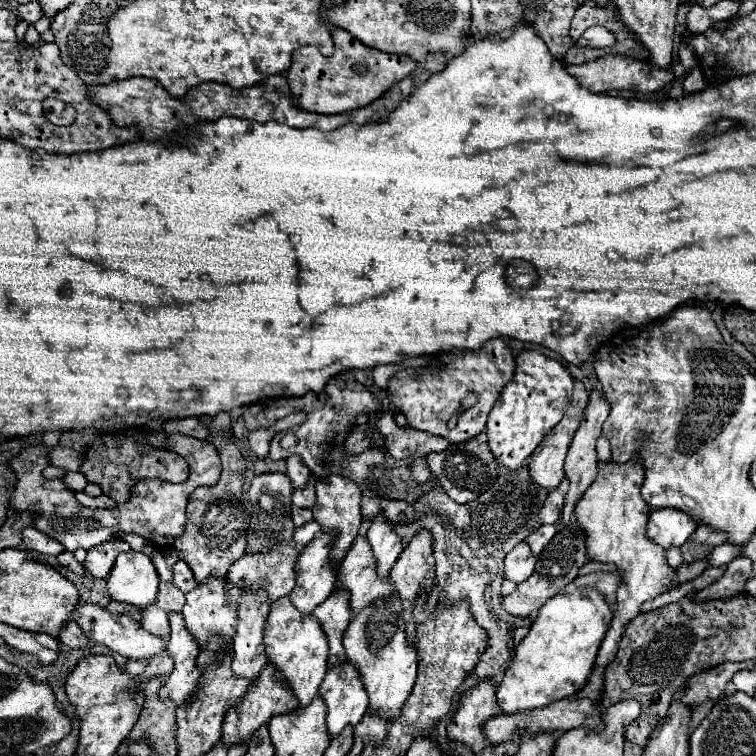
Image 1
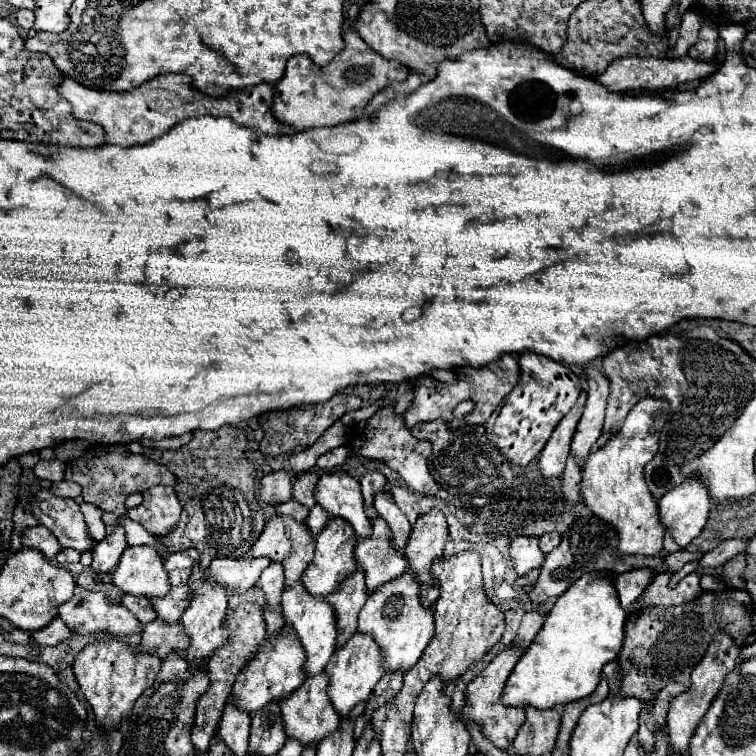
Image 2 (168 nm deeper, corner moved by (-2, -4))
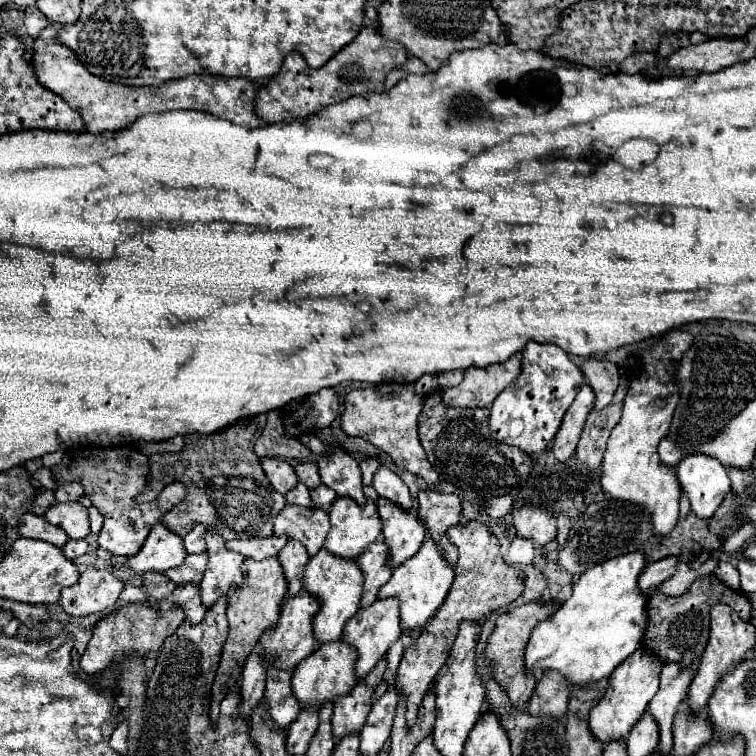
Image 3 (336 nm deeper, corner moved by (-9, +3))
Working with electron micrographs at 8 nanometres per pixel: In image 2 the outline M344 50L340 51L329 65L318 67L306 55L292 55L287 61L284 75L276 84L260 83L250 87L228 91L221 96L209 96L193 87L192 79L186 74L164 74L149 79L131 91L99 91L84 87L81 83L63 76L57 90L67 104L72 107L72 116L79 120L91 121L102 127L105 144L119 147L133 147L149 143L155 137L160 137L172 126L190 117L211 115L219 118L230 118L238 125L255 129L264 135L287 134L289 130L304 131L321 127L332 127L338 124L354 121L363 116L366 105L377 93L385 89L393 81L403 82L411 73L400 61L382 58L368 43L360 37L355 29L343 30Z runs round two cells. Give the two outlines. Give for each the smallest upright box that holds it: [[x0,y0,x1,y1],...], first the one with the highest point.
[[271,29,411,131],[57,74,289,147]]

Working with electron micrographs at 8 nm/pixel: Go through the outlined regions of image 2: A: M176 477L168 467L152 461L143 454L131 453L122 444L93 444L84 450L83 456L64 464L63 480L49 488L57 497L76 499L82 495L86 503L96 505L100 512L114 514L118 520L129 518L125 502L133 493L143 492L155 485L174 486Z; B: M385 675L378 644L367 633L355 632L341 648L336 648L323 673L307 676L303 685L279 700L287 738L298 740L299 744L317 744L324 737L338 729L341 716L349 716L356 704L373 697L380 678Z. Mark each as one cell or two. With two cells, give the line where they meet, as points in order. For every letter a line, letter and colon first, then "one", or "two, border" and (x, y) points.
A: two, border (63, 480), (74, 481), (81, 489), (81, 494)
B: two, border (325, 671), (328, 680), (327, 696), (333, 709), (340, 716)

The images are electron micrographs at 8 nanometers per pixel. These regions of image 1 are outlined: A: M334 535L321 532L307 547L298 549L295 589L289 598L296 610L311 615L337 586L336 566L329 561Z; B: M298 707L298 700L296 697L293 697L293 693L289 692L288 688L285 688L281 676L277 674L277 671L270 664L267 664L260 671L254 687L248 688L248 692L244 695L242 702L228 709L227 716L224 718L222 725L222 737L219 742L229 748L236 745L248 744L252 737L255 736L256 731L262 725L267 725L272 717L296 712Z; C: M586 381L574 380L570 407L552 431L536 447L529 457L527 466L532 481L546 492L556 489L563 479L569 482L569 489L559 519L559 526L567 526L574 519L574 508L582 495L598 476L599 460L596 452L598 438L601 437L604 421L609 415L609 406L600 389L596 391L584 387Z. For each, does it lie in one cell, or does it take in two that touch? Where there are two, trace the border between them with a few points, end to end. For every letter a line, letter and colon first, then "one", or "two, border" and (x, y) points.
A: one
B: one
C: two, border (590, 389), (582, 420), (575, 430), (564, 457), (565, 478)

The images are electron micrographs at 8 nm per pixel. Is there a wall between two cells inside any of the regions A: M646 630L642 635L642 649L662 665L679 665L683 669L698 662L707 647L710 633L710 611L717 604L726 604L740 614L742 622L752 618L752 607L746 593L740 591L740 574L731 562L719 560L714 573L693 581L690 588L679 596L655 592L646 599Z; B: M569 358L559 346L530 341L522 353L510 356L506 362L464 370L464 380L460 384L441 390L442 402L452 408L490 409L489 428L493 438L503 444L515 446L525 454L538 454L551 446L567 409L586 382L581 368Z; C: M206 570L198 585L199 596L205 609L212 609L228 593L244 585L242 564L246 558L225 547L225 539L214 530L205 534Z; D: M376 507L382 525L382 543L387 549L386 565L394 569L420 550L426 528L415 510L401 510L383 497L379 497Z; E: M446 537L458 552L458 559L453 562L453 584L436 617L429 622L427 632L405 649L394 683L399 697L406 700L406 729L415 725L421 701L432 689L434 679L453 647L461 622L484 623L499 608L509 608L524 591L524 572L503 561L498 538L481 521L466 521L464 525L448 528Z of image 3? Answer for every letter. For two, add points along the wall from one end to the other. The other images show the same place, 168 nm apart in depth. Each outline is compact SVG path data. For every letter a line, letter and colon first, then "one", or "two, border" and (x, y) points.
A: two, border (713, 574), (732, 589), (739, 591)
B: two, border (519, 355), (521, 371), (492, 402), (489, 406), (490, 408)
C: one
D: one
E: one

